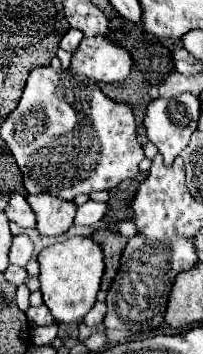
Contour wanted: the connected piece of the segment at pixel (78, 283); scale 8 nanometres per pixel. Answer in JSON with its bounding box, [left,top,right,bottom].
[37,237,103,323]

